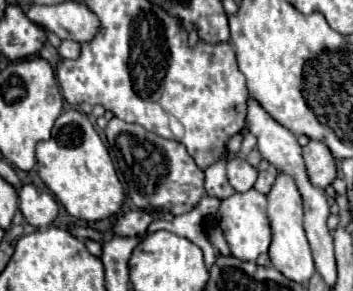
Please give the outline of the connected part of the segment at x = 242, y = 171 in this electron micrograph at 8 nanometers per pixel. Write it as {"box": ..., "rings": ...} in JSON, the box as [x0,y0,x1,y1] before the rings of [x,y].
{"box":[227,157,257,193],"rings":[[[235,157],[235,159],[229,159],[229,163],[227,163],[227,177],[229,177],[231,187],[235,187],[235,191],[243,193],[253,187],[253,183],[257,179],[257,169],[251,167],[245,159]]]}

